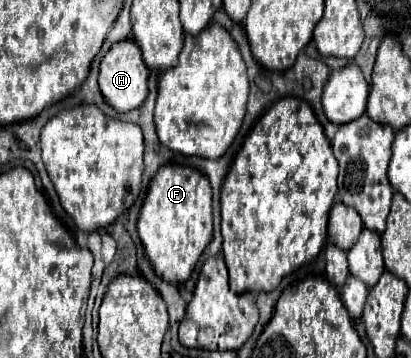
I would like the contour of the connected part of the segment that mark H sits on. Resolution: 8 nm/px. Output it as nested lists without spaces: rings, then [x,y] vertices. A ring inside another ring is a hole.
[[[134,40],[116,42],[100,62],[100,92],[106,102],[118,112],[130,112],[138,108],[148,94],[148,66],[142,60],[142,52]]]

